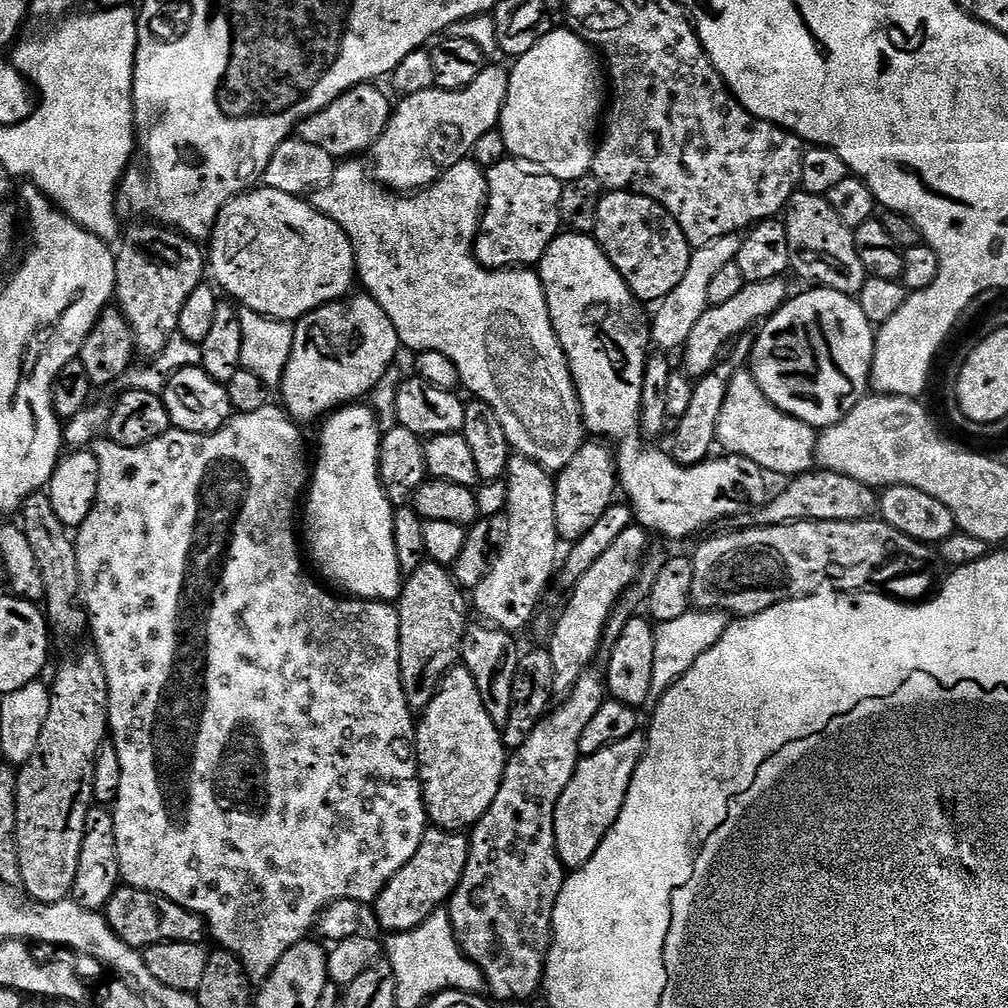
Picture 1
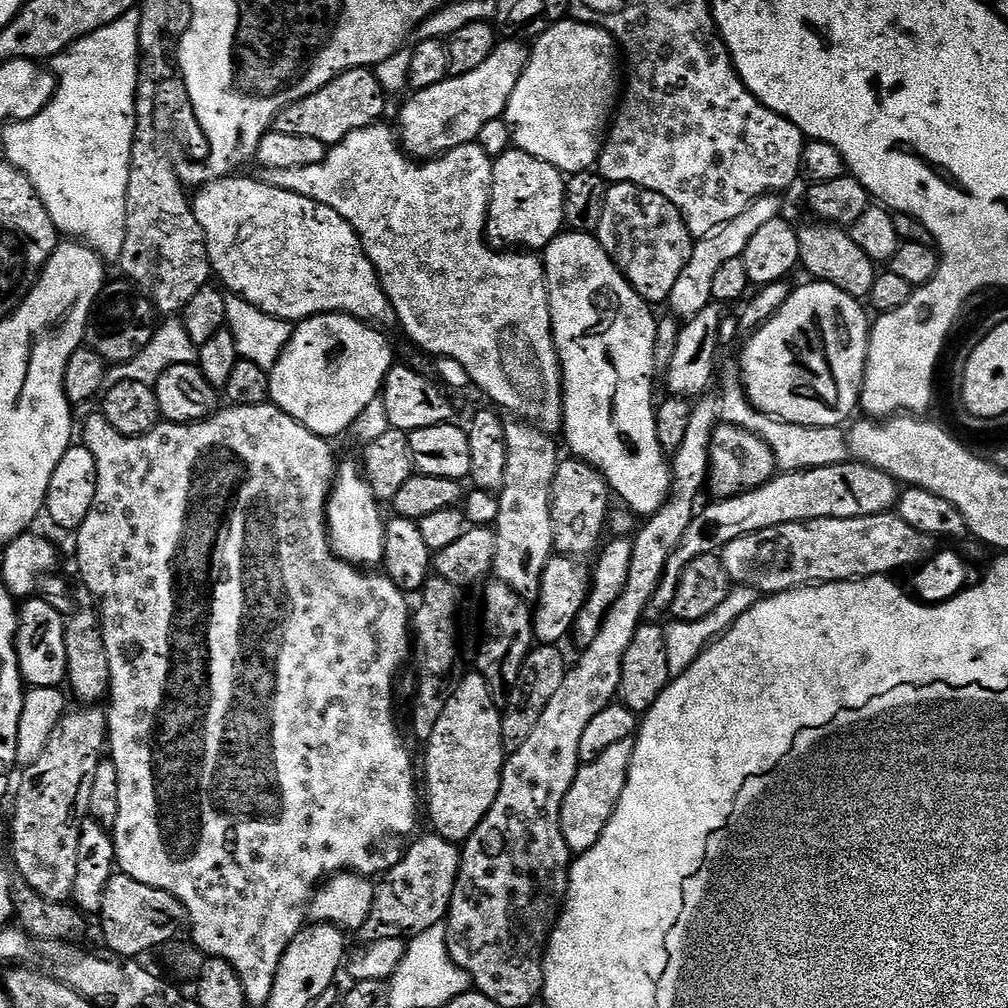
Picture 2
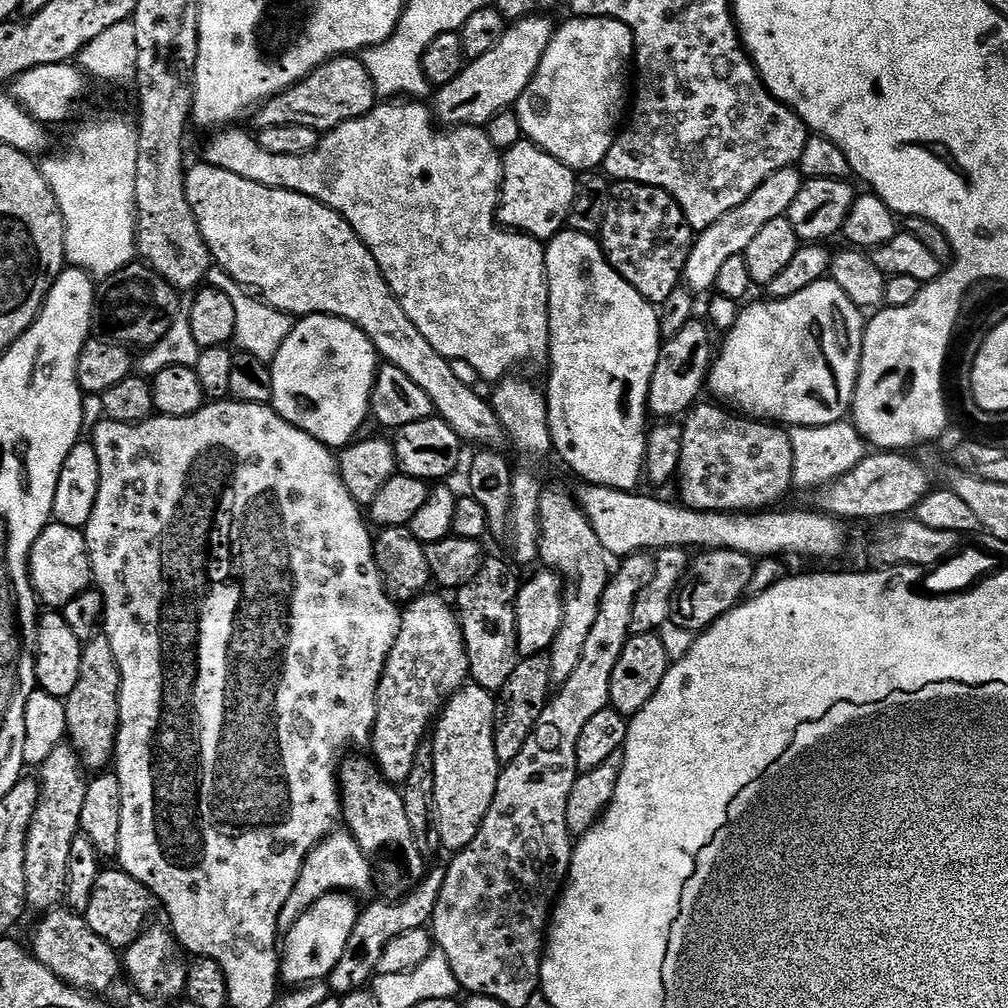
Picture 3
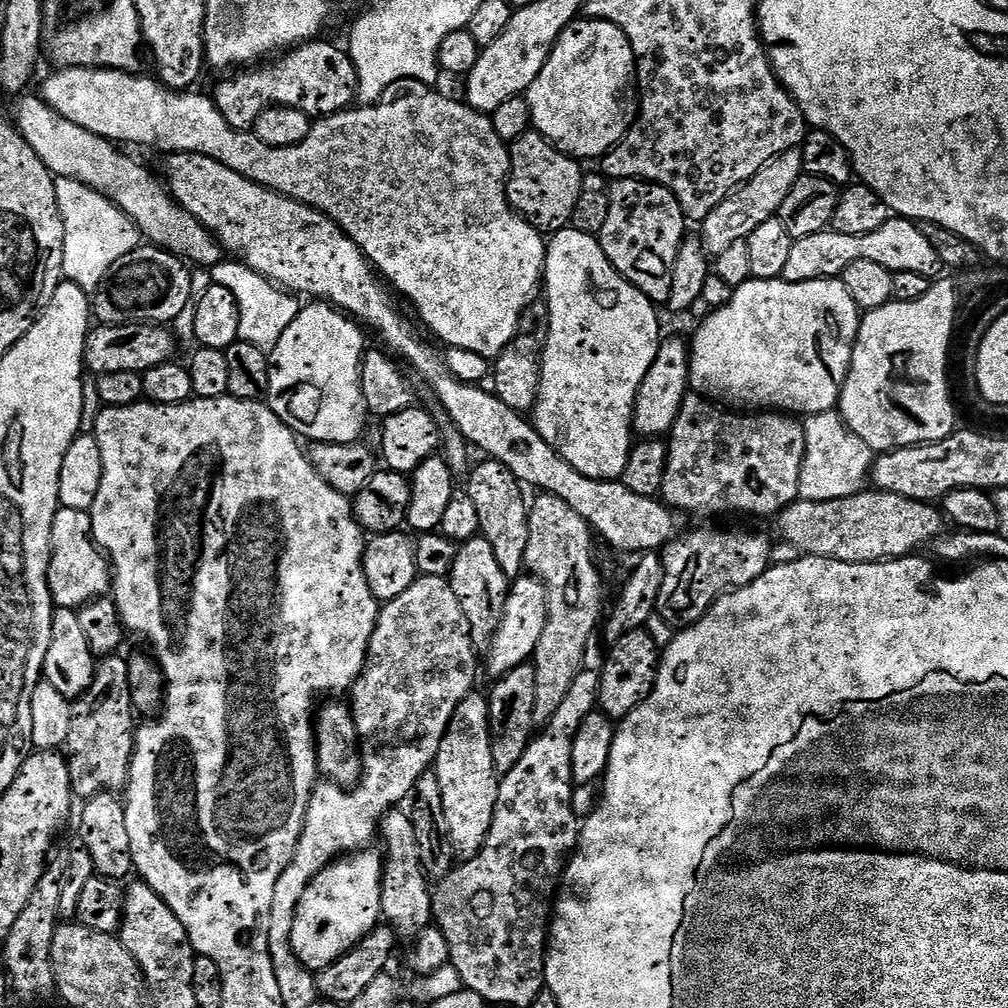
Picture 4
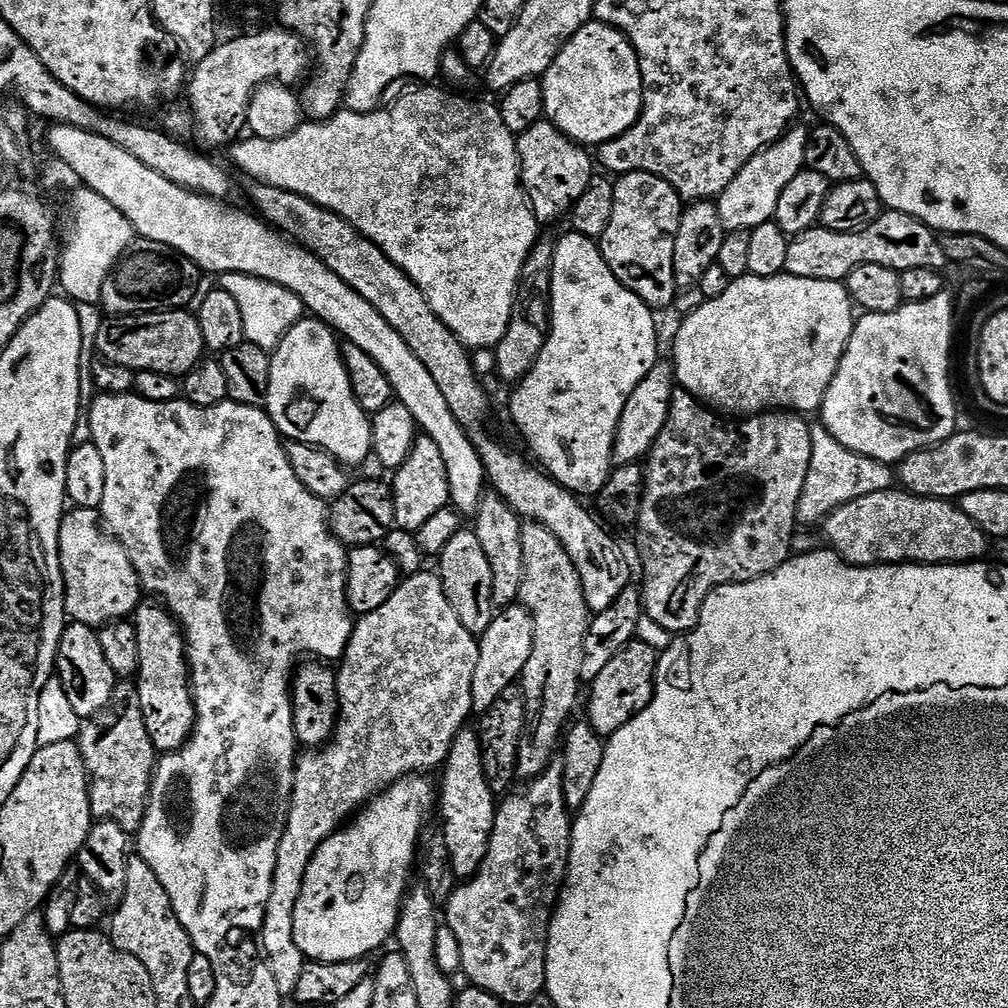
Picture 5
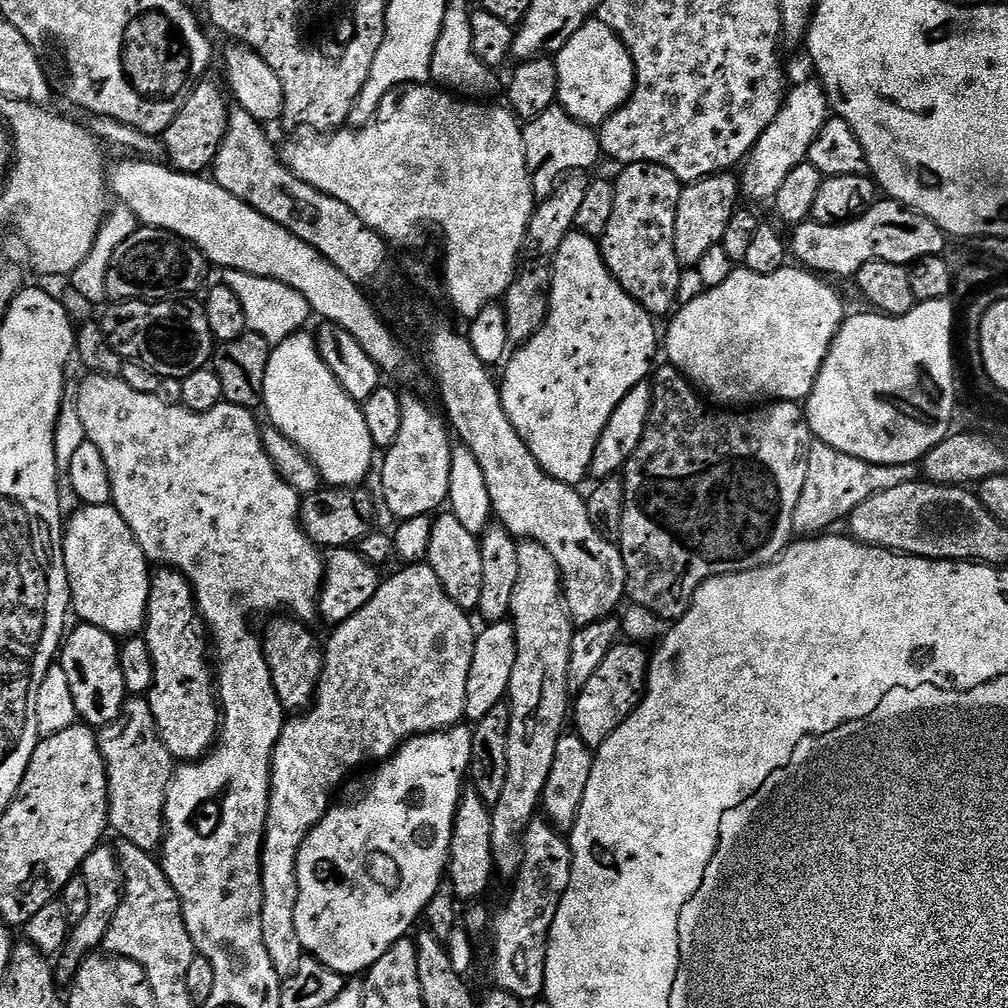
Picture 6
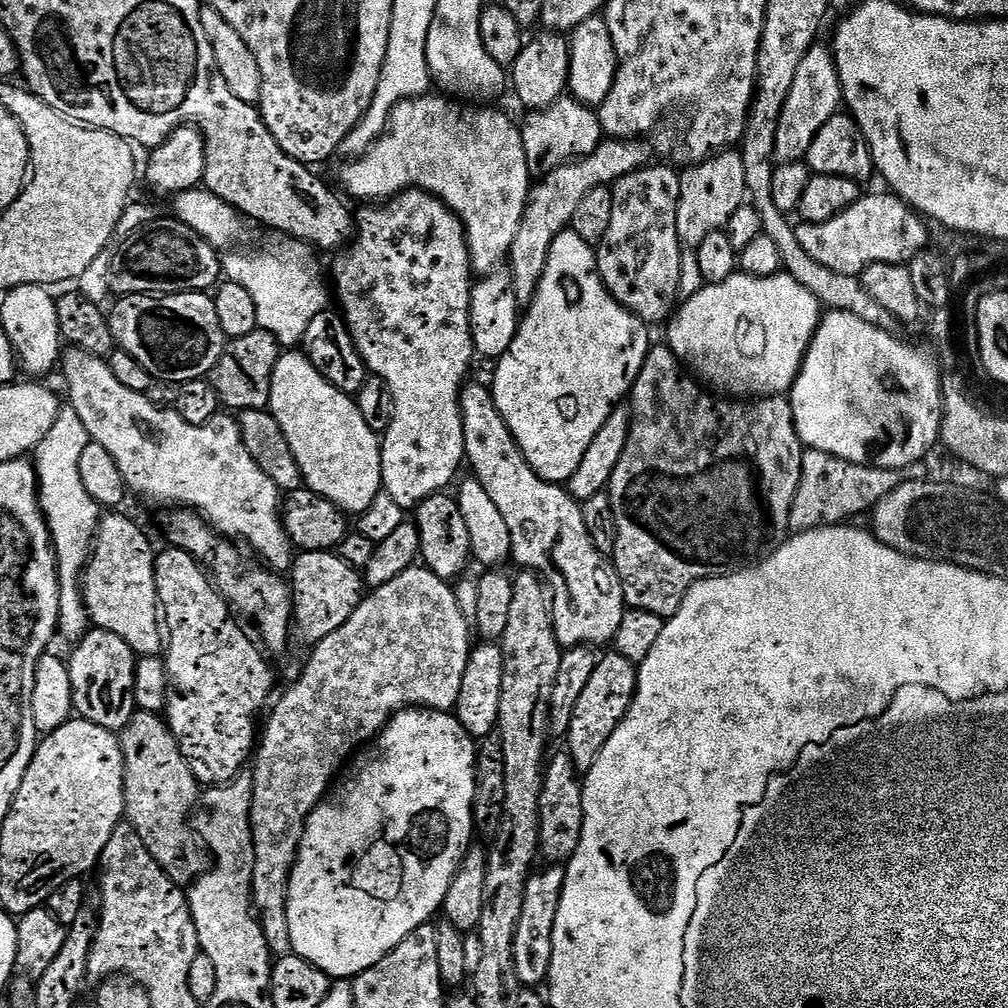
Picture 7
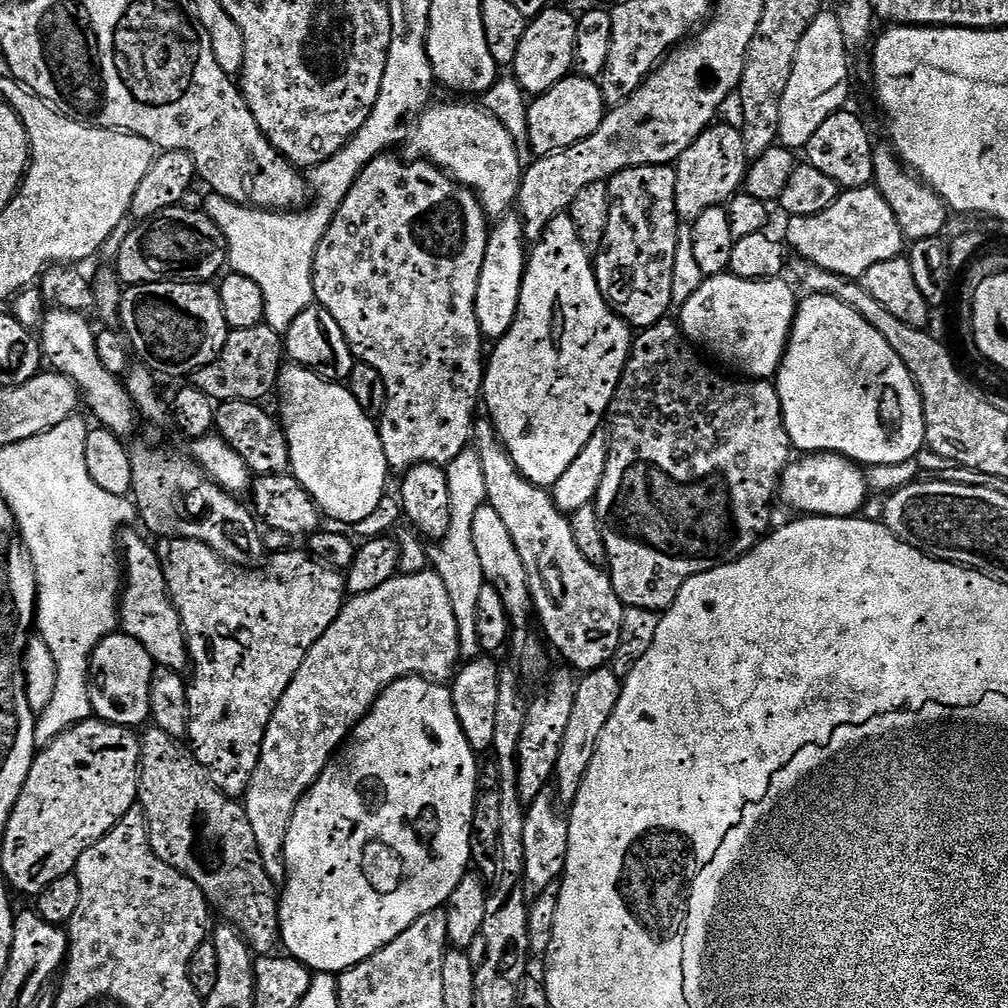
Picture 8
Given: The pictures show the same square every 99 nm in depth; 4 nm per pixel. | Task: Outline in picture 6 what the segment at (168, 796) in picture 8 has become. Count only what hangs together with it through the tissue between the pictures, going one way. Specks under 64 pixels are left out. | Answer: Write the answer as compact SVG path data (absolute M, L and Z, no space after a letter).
M125 699L118 718L99 729L98 739L108 767L108 828L116 831L121 841L155 853L164 839L164 803L174 761L156 733L147 699Z

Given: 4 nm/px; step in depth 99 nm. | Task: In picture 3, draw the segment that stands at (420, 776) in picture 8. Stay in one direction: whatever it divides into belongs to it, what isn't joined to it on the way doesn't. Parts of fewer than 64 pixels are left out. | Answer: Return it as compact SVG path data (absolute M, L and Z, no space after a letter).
M343 891L327 892L322 898L318 898L318 902L314 902L314 906L310 906L310 910L306 910L306 914L302 914L294 922L292 928L287 929L285 938L282 940L282 959L280 962L280 974L283 983L288 986L303 986L313 982L323 981L334 970L334 966L338 966L338 958L342 958L342 950L346 950L346 942L350 942L350 934L356 925L358 915L358 907L351 900L351 895L345 894Z

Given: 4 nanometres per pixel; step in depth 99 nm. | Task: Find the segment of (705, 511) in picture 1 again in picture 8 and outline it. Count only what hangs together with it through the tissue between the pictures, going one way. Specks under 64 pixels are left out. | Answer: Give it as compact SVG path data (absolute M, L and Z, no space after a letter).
M565 214L555 216L546 226L540 240L531 245L530 255L527 257L525 266L524 281L521 286L520 305L517 308L517 316L514 318L513 325L505 336L497 339L492 352L492 357L487 357L484 369L484 390L482 393L483 407L488 407L487 415L490 417L492 427L496 429L496 435L504 441L504 446L512 456L516 468L532 484L537 484L540 488L551 489L553 484L566 474L566 469L578 454L582 454L582 446L590 442L590 438L595 432L601 431L603 422L609 415L612 400L616 396L616 387L624 373L624 367L628 361L628 356L632 352L632 341L634 339L633 329L624 323L622 317L613 312L612 307L604 301L604 296L600 293L600 287L596 281L596 269L593 257L584 249L584 243L578 238L578 230L574 230L574 222L571 215Z

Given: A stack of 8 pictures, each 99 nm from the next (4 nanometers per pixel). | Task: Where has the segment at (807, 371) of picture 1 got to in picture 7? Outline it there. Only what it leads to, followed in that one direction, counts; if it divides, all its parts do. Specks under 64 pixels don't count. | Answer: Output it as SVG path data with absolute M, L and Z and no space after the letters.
M737 274L726 278L726 282L721 284L705 284L701 292L694 294L694 298L683 301L667 325L669 328L666 344L681 364L691 369L709 389L725 397L779 396L787 393L796 381L804 355L808 352L816 327L820 325L821 315L822 306L816 301L814 294L810 294L806 286L798 286L798 282L792 276Z

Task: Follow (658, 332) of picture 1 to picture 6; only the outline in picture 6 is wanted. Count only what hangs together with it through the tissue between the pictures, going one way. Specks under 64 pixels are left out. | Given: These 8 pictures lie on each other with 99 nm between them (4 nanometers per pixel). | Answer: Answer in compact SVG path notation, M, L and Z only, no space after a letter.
M815 79L812 80L798 85L793 92L791 89L785 95L784 105L778 110L774 122L766 126L762 138L758 138L758 142L752 148L752 176L743 177L742 180L742 192L745 197L749 196L752 200L775 201L778 189L782 187L782 182L786 182L790 170L807 161L810 142L818 138L818 130L822 130L822 126L830 118L828 96L824 92L824 86Z

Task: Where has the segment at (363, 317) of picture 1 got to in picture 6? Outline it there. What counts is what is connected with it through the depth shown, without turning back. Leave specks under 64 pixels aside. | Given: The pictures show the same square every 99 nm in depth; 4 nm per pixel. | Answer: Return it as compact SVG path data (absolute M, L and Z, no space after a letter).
M301 330L275 345L268 353L266 382L264 383L263 411L268 411L271 427L282 430L290 442L294 442L314 462L320 472L321 481L333 488L354 488L365 483L368 471L372 468L374 445L370 430L366 430L364 413L357 401L345 394L334 378L330 366L320 357L315 335Z

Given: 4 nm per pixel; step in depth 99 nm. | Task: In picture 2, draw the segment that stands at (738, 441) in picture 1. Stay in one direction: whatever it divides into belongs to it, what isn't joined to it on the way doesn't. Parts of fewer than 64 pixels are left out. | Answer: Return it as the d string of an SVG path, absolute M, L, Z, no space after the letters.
M732 370L725 374L724 393L719 393L718 403L723 423L733 424L747 432L753 432L755 436L761 436L768 443L780 472L805 472L807 468L834 466L845 463L849 459L848 438L843 427L798 426L758 411L744 395L739 371Z

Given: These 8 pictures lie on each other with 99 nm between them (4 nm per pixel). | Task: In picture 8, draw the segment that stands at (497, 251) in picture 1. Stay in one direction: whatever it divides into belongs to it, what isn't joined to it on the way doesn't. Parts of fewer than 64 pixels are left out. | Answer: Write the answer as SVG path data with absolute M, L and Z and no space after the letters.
M570 74L541 96L535 97L527 105L526 119L528 134L526 143L532 147L532 156L552 156L555 152L564 152L570 146L590 138L598 126L602 126L606 115L604 95L599 83L593 77Z

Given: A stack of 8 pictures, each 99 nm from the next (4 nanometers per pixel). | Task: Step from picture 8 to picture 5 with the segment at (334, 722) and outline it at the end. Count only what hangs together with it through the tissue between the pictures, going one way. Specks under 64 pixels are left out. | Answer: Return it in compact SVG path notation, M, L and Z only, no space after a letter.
M421 570L401 579L394 594L390 594L378 610L355 621L344 659L339 661L336 673L340 703L336 730L324 747L305 751L296 761L288 825L278 842L274 886L270 886L270 902L266 902L266 914L258 937L262 959L268 965L281 997L295 997L298 977L306 963L294 942L294 906L302 890L302 878L306 878L306 866L310 866L310 858L314 858L320 843L391 784L413 774L428 774L431 768L439 769L448 758L454 738L467 725L464 723L468 716L473 715L470 690L474 687L480 641L462 626L458 614L454 614L454 606L450 606L442 590L439 575L428 571Z

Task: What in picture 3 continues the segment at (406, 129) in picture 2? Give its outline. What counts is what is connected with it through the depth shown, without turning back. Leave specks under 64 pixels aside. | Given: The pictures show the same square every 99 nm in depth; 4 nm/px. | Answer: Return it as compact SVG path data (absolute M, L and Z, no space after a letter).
M541 14L509 23L502 34L502 42L498 42L498 46L490 50L490 54L482 54L482 58L465 63L462 74L458 74L454 82L435 93L435 119L444 126L484 126L498 112L511 109L526 90L526 86L530 86L542 62L542 54L546 54L546 46L550 46L554 31L552 18L551 15Z

